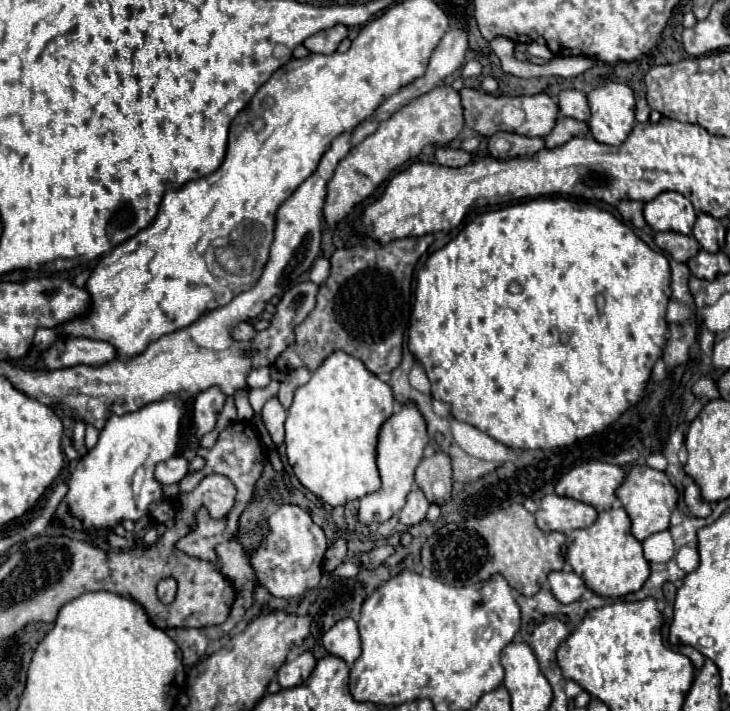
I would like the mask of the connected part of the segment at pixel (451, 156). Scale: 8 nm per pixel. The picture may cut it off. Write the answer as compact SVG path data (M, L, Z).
M439 147L435 153L435 159L439 165L445 165L445 167L463 167L471 161L471 153L465 153L461 149Z

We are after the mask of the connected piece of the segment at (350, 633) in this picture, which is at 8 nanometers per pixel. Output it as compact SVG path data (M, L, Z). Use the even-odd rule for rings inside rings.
M349 617L335 623L323 635L323 647L325 647L325 651L329 655L335 655L335 657L343 659L347 665L353 665L355 659L361 655L357 623L353 619L349 619Z

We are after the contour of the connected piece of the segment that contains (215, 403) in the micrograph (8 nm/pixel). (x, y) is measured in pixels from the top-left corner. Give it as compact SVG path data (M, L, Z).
M211 387L195 397L193 403L193 425L197 427L197 437L189 439L189 443L199 441L205 433L209 433L215 427L217 415L225 403L225 395L219 391L219 387Z

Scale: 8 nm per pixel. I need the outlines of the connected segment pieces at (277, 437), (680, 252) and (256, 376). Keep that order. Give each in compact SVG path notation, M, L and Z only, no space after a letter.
M277 397L269 399L263 407L263 423L267 427L267 433L271 435L271 441L273 441L273 447L281 447L285 443L285 431L283 431L283 423L287 419L287 413L285 409L281 407L281 403L277 401Z
M675 231L655 233L655 245L659 249L667 251L679 263L687 263L699 251L699 243L697 243L695 237L683 235L683 233L675 233Z
M267 367L253 369L253 371L249 373L249 377L247 377L249 389L263 389L263 387L269 385L269 381L271 381L271 373L269 373Z

